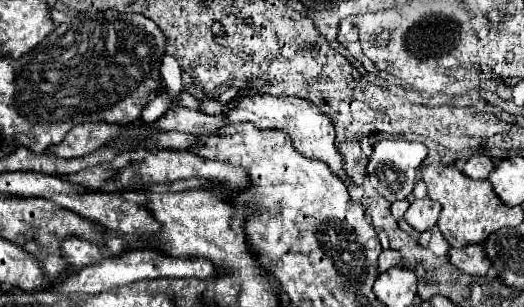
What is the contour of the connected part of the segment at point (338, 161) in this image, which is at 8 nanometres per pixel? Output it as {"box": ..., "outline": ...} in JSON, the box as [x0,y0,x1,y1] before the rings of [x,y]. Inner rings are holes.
{"box":[226,95,352,185],"outline":[[[254,95],[254,97],[240,97],[238,101],[230,101],[228,103],[230,109],[226,111],[226,123],[244,123],[250,121],[254,123],[258,129],[280,129],[284,133],[290,135],[292,145],[298,153],[306,155],[306,157],[314,157],[320,161],[326,161],[328,167],[332,169],[332,173],[336,173],[346,185],[352,185],[352,181],[346,177],[344,173],[344,165],[342,165],[342,155],[338,153],[336,145],[334,145],[334,125],[332,121],[322,115],[318,111],[318,107],[306,99],[300,97],[276,97],[276,95]]]}

